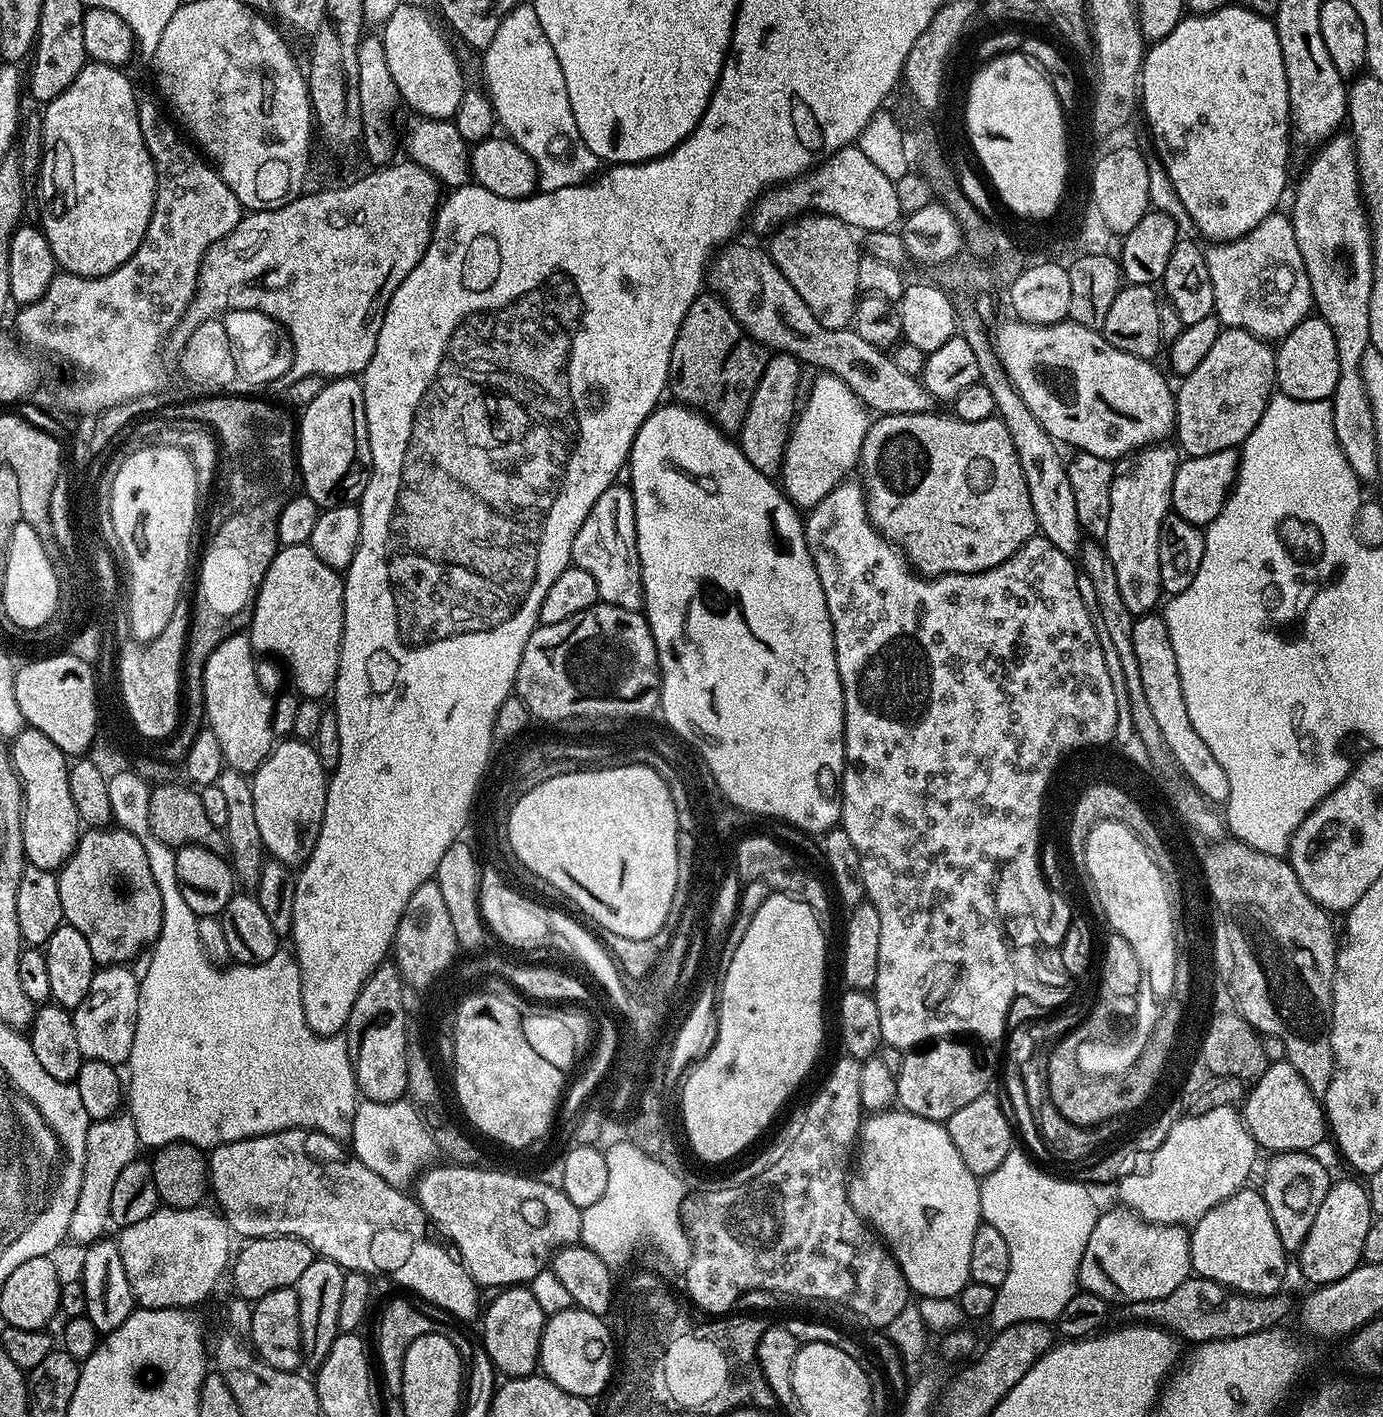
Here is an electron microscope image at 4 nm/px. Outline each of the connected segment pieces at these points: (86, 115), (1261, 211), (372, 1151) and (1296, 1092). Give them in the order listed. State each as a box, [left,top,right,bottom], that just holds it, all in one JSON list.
[[39,62,156,276],[1138,2,1290,242],[350,1098,434,1190],[1242,1058,1329,1154]]

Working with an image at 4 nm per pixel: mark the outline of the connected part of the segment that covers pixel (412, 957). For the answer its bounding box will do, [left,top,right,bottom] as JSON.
[394,879,458,989]

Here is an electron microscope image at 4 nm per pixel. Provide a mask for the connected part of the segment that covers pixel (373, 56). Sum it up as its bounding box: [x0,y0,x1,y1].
[358,35,400,166]

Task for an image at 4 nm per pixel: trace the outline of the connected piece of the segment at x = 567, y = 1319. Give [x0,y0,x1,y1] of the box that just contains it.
[539,1306,614,1398]

